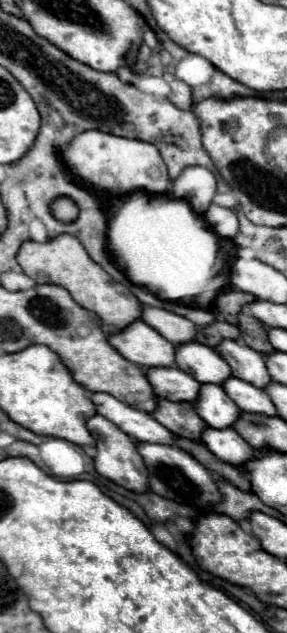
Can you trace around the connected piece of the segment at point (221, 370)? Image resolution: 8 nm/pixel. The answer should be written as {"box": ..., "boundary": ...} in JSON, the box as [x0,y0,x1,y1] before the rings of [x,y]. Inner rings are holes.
{"box":[176,342,230,384],"boundary":[[[200,342],[176,344],[176,366],[202,384],[220,384],[230,378],[230,366],[218,356],[216,350]]]}

